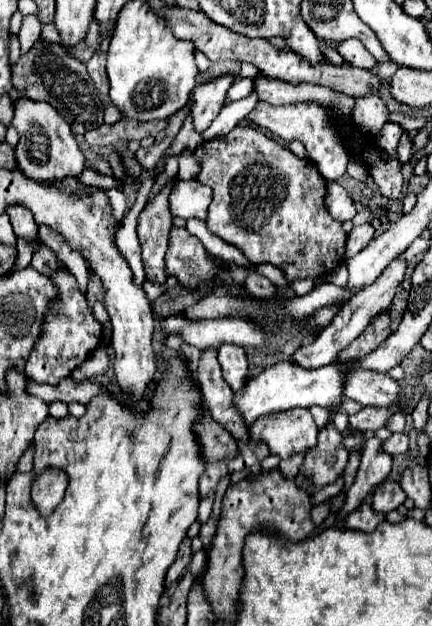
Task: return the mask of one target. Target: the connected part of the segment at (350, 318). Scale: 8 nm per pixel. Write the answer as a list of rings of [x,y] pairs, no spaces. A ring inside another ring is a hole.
[[[397,255],[397,259],[393,259],[393,263],[375,279],[375,283],[371,283],[371,285],[365,287],[363,291],[355,293],[355,295],[349,299],[349,303],[343,305],[343,309],[335,315],[333,325],[325,327],[325,329],[315,337],[315,341],[313,341],[311,345],[299,347],[299,349],[293,353],[293,361],[295,361],[297,365],[301,365],[301,367],[307,367],[307,369],[317,369],[317,367],[323,367],[323,365],[333,363],[333,361],[337,359],[337,353],[339,353],[343,347],[347,347],[353,339],[357,339],[357,337],[365,331],[365,327],[369,325],[369,321],[371,321],[379,311],[389,309],[391,299],[395,297],[395,291],[397,291],[397,287],[399,287],[401,281],[403,281],[405,269],[407,269],[407,261],[405,261],[401,255]]]

